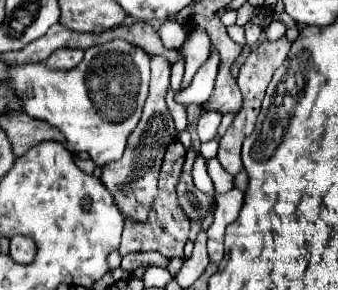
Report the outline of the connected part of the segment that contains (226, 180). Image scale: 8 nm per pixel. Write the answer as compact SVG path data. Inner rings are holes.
M217 159L207 161L207 173L213 179L217 193L227 193L227 191L233 189L233 177L221 167L221 163Z

